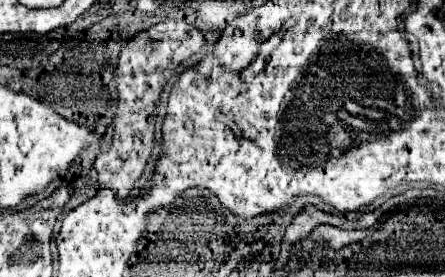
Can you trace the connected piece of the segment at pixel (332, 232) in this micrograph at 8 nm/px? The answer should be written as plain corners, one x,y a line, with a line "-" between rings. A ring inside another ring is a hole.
318,225
318,227
310,233
310,239
308,239
308,241
320,241
320,245
326,245
326,241
328,241
328,247
340,249
340,247
344,247
344,245
362,241
362,239
368,235
366,231
368,231
368,229
352,229
352,231
346,231
346,229
334,227
334,225

